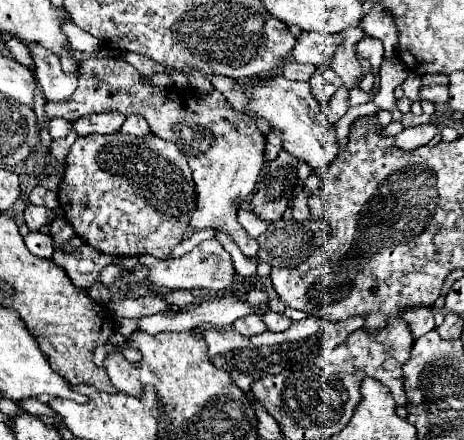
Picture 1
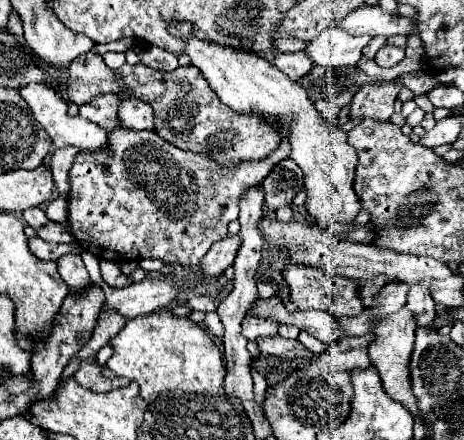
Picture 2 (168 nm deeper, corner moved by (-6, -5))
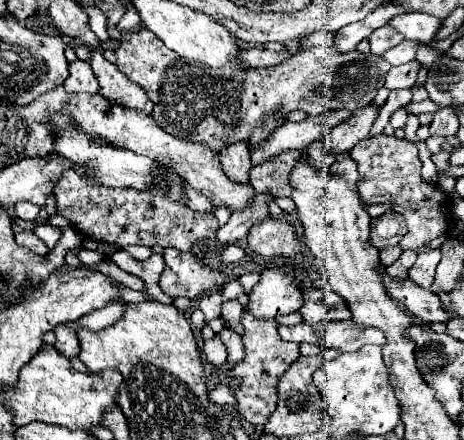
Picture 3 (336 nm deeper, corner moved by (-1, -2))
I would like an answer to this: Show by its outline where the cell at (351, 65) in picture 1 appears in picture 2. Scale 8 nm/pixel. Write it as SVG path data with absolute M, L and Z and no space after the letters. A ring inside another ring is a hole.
M390 81L384 85L364 83L352 97L350 115L356 117L376 117L378 121L388 121L394 113L394 101L401 87Z

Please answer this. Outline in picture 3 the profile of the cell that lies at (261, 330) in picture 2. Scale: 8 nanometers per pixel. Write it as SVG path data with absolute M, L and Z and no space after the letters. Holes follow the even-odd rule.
M267 268L249 294L247 310L255 318L277 318L297 312L303 306L303 296L303 284L293 272L287 274L281 268Z

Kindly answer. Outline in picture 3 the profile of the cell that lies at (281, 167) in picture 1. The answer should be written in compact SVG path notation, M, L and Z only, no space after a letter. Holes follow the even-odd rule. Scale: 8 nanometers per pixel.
M293 150L293 152L281 152L281 156L273 156L273 160L261 162L257 166L251 166L249 170L249 182L255 188L255 192L271 192L273 198L277 196L291 196L293 186L289 182L291 170L297 166L305 150Z

